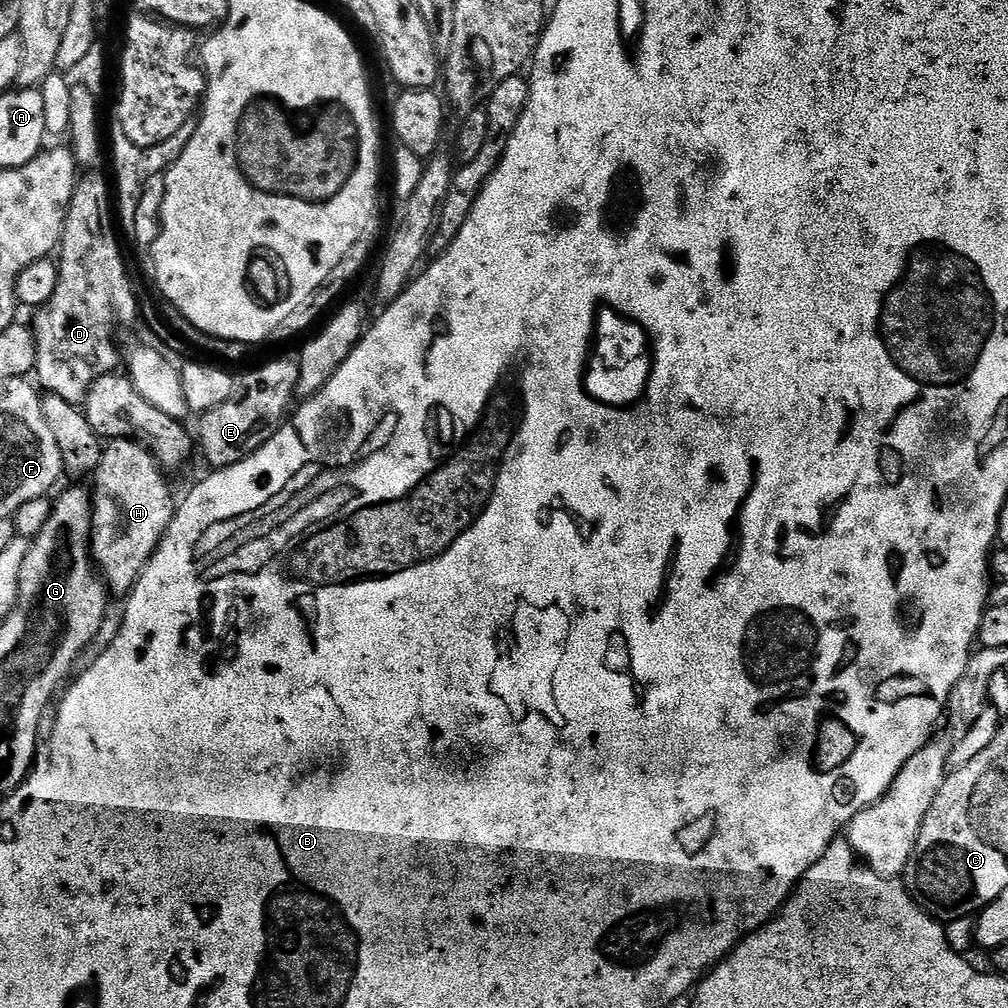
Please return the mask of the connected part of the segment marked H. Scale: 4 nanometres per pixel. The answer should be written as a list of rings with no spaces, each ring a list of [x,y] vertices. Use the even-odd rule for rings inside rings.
[[[132,438],[113,440],[101,451],[90,484],[92,494],[92,562],[113,597],[127,597],[160,545],[176,513],[177,501],[164,481],[156,457]]]

